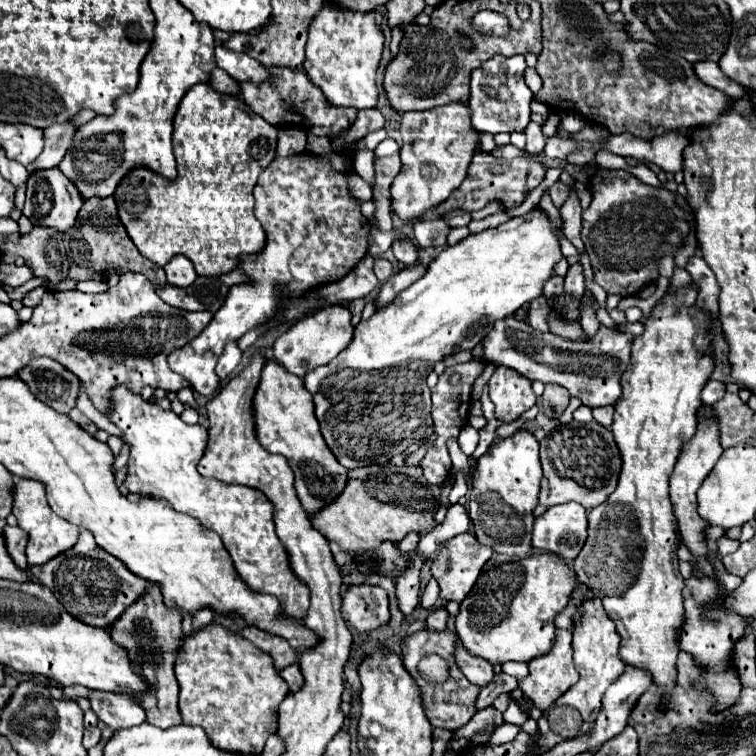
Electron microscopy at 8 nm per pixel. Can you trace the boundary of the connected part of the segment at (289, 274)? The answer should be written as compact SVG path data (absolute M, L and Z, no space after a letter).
M378 129L378 131L368 133L364 139L356 141L354 147L344 153L346 171L336 171L328 157L314 155L314 153L276 157L262 171L262 175L258 177L258 183L254 187L254 199L256 199L254 215L264 227L266 245L258 253L240 257L238 267L244 271L244 275L248 275L248 281L230 287L224 305L214 315L212 323L198 335L198 339L192 339L192 343L188 343L188 345L184 345L184 347L180 347L168 355L170 369L176 371L178 375L182 375L192 385L192 389L196 389L200 395L214 397L214 393L218 391L220 377L216 375L216 361L218 361L218 353L222 353L222 349L228 341L240 339L250 329L266 323L272 315L278 313L278 309L282 309L286 305L288 297L290 299L302 297L304 293L310 293L320 285L340 281L344 275L348 275L348 271L352 271L362 261L362 257L368 251L368 233L372 227L360 211L362 203L356 197L352 197L352 193L350 193L348 175L354 173L352 159L356 155L356 151L358 149L374 149L386 137L388 137L386 131Z

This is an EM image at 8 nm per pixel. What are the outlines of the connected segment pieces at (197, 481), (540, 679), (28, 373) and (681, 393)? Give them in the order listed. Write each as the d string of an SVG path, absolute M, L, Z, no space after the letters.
M118 385L110 391L110 409L106 417L122 431L122 439L130 445L130 457L128 457L128 473L124 479L124 485L132 493L148 495L152 499L164 499L172 505L172 509L186 513L194 519L200 521L204 529L216 531L230 553L234 567L238 575L244 579L244 583L256 591L256 593L268 593L274 595L280 601L280 607L286 617L290 619L304 619L310 599L308 599L308 589L296 579L288 565L288 555L274 531L274 515L272 515L272 503L266 499L262 491L254 491L250 487L240 487L240 485L228 485L216 479L206 479L196 471L198 457L204 453L206 441L208 441L208 431L202 425L188 425L184 423L174 411L164 411L152 401L144 401L142 395L130 391L126 385Z
M558 629L556 631L556 643L550 649L550 653L532 659L532 663L528 663L528 669L530 669L528 677L520 679L518 685L524 691L524 695L528 695L532 699L534 707L538 707L540 711L546 711L578 679L578 671L574 669L574 663L572 663L572 633L566 629Z
M48 357L32 359L18 371L18 377L30 387L32 395L36 395L58 413L68 415L68 411L76 405L80 381L76 375L66 371L66 367Z
M688 285L678 289L672 297L664 297L646 321L646 331L632 343L632 363L622 379L622 397L616 401L612 433L620 451L622 471L618 487L608 499L588 511L588 539L570 563L594 597L602 599L608 617L616 623L616 631L622 637L620 659L628 665L636 665L652 673L654 681L664 685L664 693L672 689L676 679L676 629L684 621L682 587L684 579L678 571L676 549L680 545L678 521L670 501L670 475L680 457L682 447L694 437L698 425L698 409L702 407L700 393L712 373L710 341L706 339L708 319L694 307L696 287Z

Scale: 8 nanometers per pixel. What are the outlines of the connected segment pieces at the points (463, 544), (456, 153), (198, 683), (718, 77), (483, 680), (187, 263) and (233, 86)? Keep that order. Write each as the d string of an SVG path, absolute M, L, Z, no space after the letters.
M462 533L462 535L456 535L452 537L446 547L432 559L432 575L436 577L438 585L440 585L440 597L446 599L446 601L462 601L472 585L476 583L484 563L490 559L492 555L492 547L486 547L482 545L474 535L470 533Z
M464 101L402 115L402 169L390 187L392 209L402 221L416 221L422 213L448 199L448 195L464 181L472 155L478 149L482 137L482 133L474 129L470 119L472 109L470 103Z
M210 623L182 639L176 659L180 683L180 713L184 725L200 725L224 751L256 755L276 731L276 711L288 695L288 685L274 669L272 657L238 633Z
M708 61L696 63L694 71L696 71L698 79L702 79L706 85L716 87L716 89L720 89L722 93L726 93L730 97L738 97L738 95L746 93L746 89L742 85L738 85L736 81L732 81L730 77L726 77L722 73L722 69L718 67L718 63L708 63Z
M456 641L456 665L460 667L460 671L466 675L468 681L476 683L476 685L486 685L492 681L492 665L486 659L480 659L476 655L472 655L462 643Z
M174 255L170 259L170 263L164 265L164 271L168 275L168 283L176 285L176 287L188 287L194 283L196 279L196 271L194 265L188 257L184 255Z
M216 69L210 83L216 87L216 91L224 91L230 95L240 95L240 83L232 79L224 69Z

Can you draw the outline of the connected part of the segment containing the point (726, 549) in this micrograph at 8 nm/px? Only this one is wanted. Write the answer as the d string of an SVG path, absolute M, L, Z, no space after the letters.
M728 537L718 539L718 553L720 553L720 557L724 557L724 555L728 555L728 553L736 551L738 547L740 547L740 543L738 543L738 541L734 541L734 539L728 539Z

